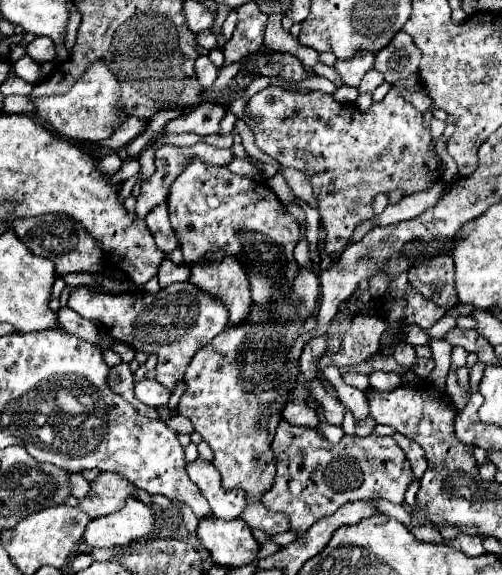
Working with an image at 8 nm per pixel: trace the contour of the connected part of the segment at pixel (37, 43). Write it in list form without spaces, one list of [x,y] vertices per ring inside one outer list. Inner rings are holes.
[[[35,38],[29,44],[27,54],[39,64],[51,62],[51,60],[55,60],[55,42],[51,38]]]

